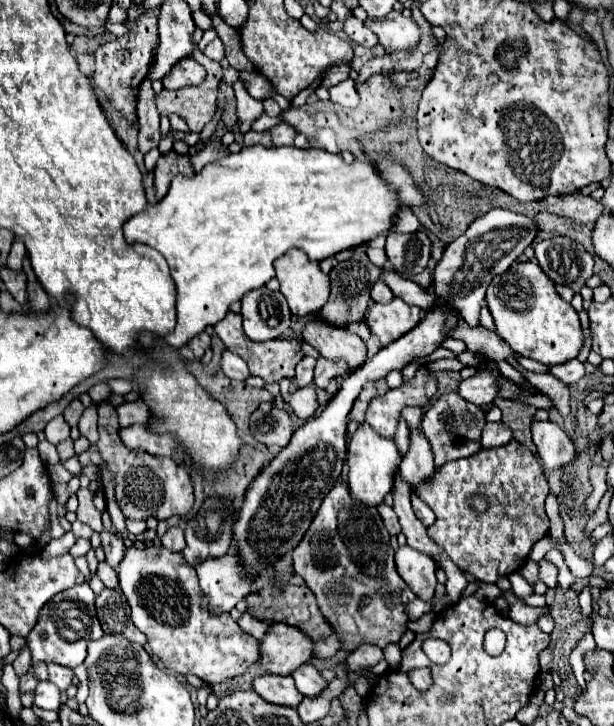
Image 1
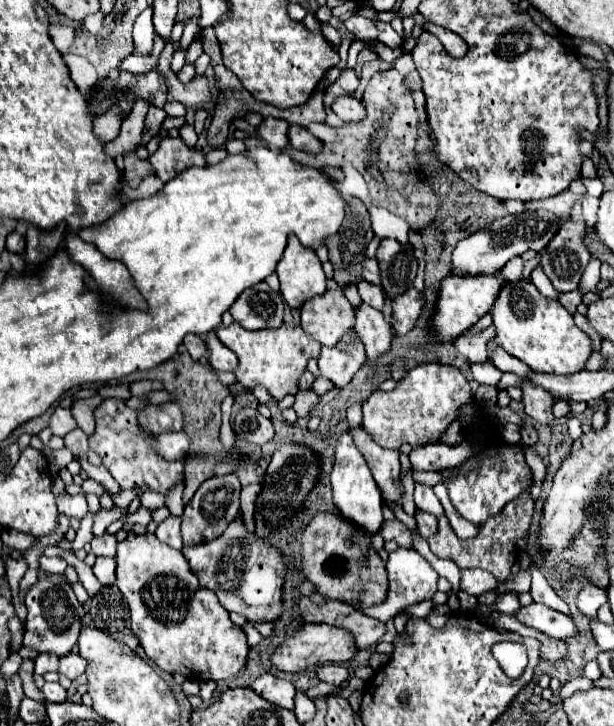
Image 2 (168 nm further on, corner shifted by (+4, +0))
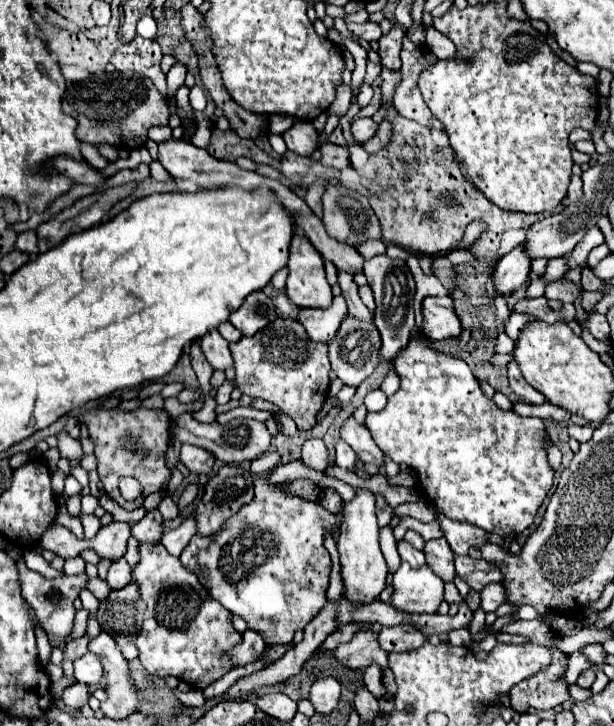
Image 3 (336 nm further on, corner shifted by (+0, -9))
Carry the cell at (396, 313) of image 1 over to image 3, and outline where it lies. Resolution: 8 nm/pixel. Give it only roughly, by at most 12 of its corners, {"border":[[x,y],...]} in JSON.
{"border":[[426,297],[422,321],[428,339],[462,335],[452,297]]}

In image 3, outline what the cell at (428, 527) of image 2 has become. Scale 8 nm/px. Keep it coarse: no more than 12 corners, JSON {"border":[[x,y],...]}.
{"border":[[444,537],[426,541],[428,567],[454,581],[454,553]]}

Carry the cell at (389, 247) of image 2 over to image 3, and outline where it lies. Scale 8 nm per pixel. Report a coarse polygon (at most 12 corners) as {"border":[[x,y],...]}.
{"border":[[404,261],[364,263],[376,299],[380,355],[410,341],[416,285]]}

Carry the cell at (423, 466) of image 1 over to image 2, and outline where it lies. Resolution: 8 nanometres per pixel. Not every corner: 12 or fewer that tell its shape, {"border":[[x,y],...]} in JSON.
{"border":[[416,484],[414,502],[424,512],[444,516],[428,484]]}

